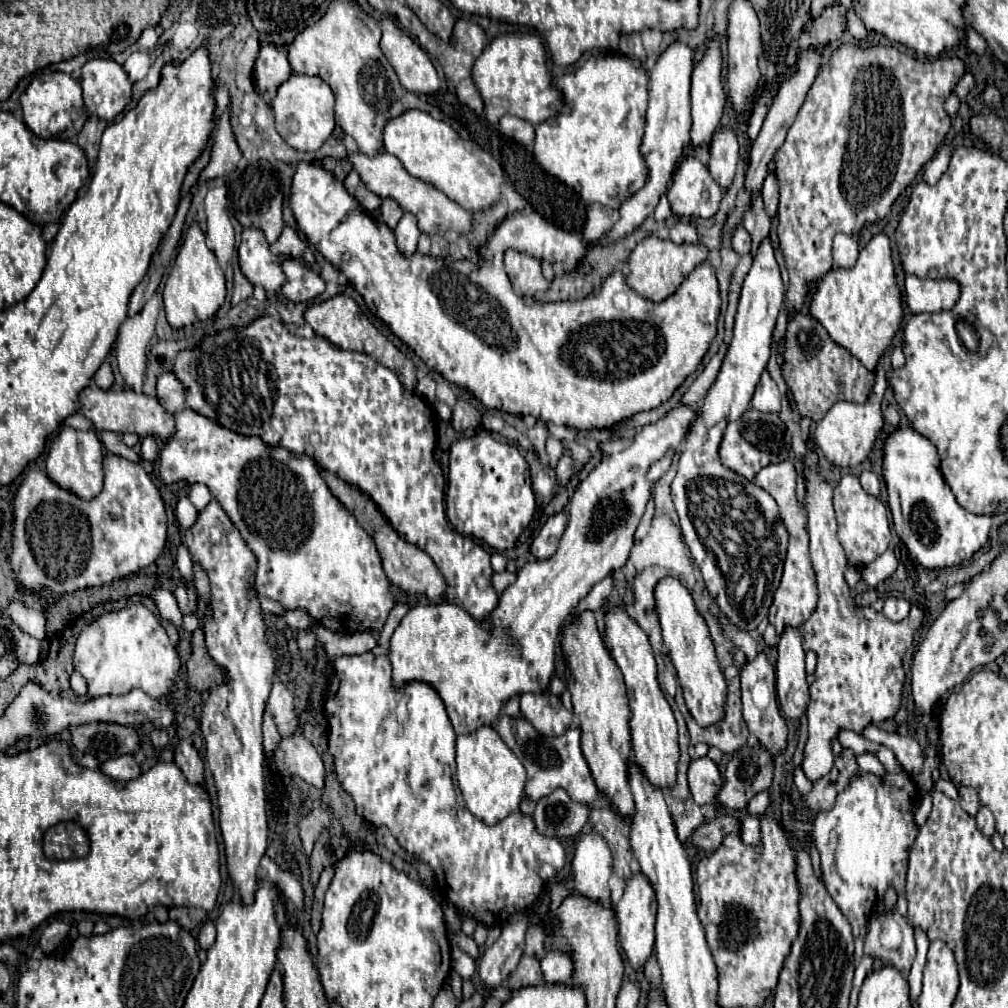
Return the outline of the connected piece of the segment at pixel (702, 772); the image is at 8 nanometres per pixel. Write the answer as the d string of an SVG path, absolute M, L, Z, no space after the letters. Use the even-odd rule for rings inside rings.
M709 757L693 759L689 765L689 789L697 805L713 803L721 787L721 775L717 765Z

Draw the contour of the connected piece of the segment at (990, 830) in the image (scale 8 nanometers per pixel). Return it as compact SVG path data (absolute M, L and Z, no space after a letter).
M981 807L975 819L977 819L977 827L979 827L979 831L981 831L987 839L991 839L993 833L995 833L995 821L993 821L991 811L989 811L987 807Z

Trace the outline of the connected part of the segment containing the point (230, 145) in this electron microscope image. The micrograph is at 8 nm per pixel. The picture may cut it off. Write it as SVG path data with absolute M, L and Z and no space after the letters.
M225 111L225 115L221 117L221 121L217 125L217 131L215 131L215 145L213 145L213 151L211 151L211 161L203 169L199 181L213 179L213 177L225 175L229 171L235 171L239 159L241 159L241 151L235 143L235 137L231 135L229 111Z

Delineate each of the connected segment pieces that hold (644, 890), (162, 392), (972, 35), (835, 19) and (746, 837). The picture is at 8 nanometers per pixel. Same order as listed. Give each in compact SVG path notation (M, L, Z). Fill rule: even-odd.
M635 875L627 881L625 893L621 903L615 907L617 921L619 921L619 943L629 959L633 969L643 969L645 963L651 959L655 951L655 913L657 913L657 899L651 883L647 883L645 875Z
M163 373L157 377L157 401L163 405L163 409L167 413L175 413L175 411L183 411L185 403L183 403L183 387L179 387L179 381L175 379L175 375L171 373Z
M967 27L965 29L965 33L967 33L967 39L965 39L965 45L973 51L973 53L977 53L977 55L983 55L983 53L987 53L989 51L989 47L987 47L987 41L973 29L973 27Z
M839 3L833 7L825 7L821 17L815 21L809 21L807 27L803 27L801 33L801 51L807 49L809 45L815 47L827 47L831 41L839 39L845 27L845 11Z
M749 815L749 817L745 817L743 821L741 821L741 837L743 837L743 841L745 843L759 843L759 819L757 817L753 817L753 815Z

